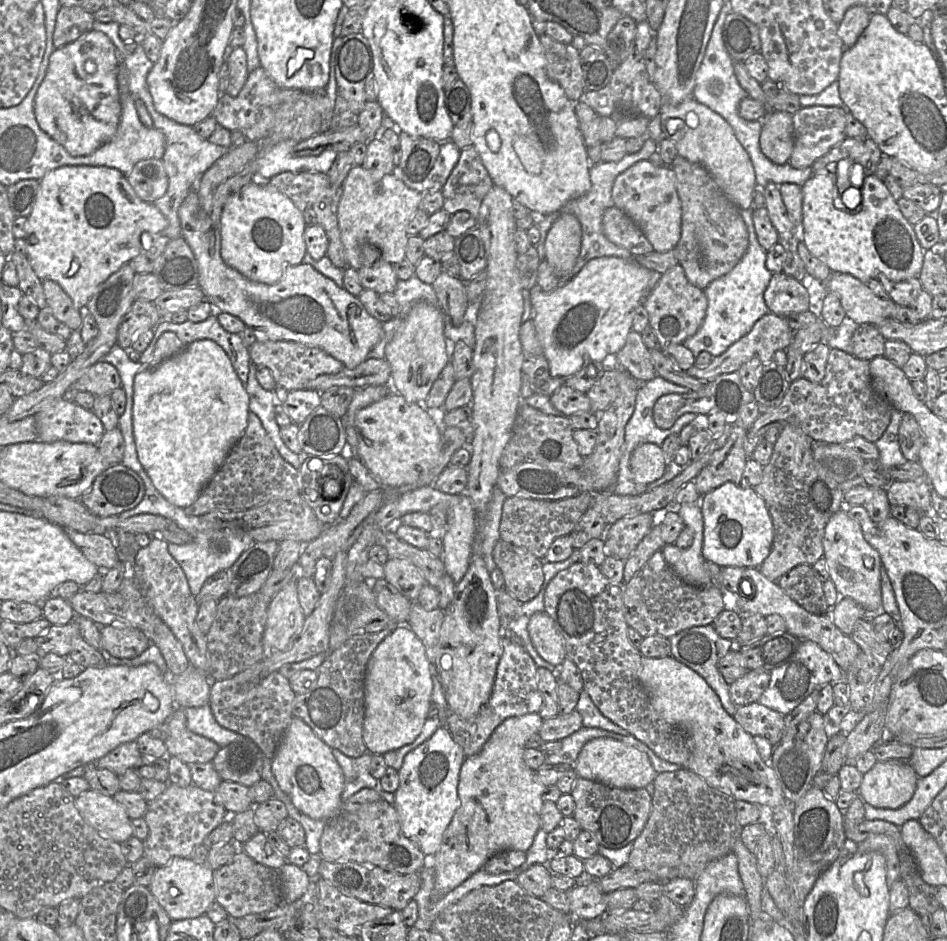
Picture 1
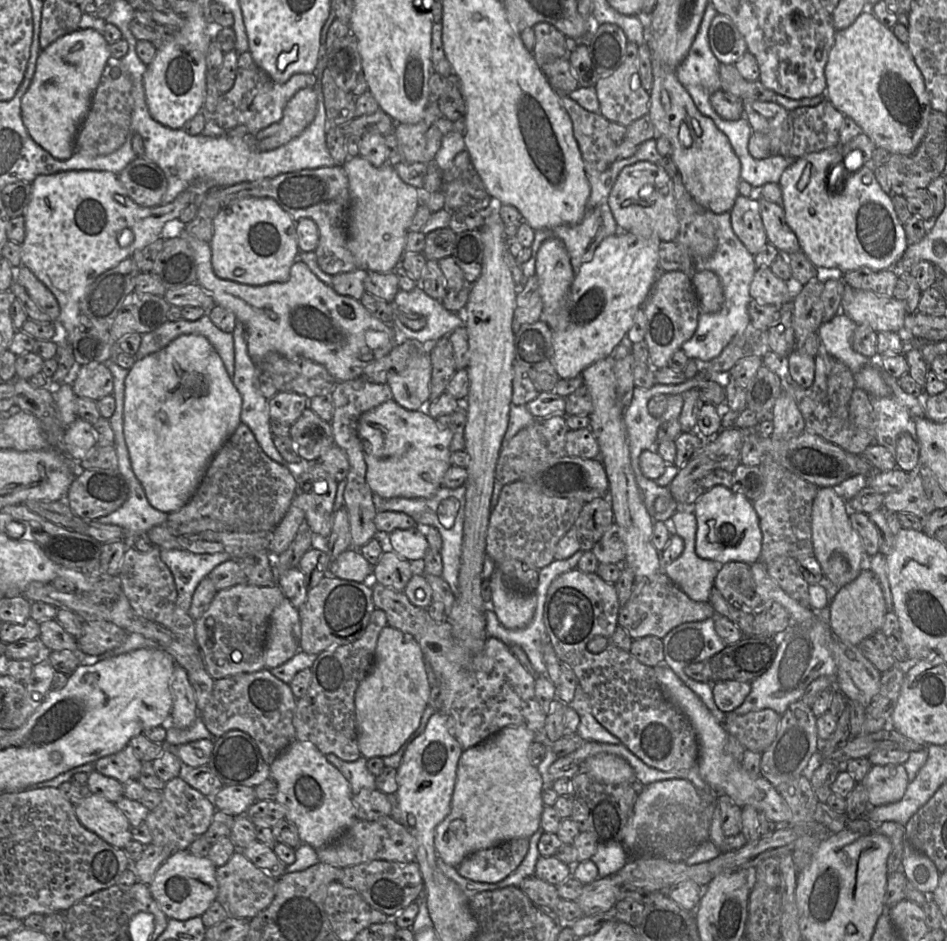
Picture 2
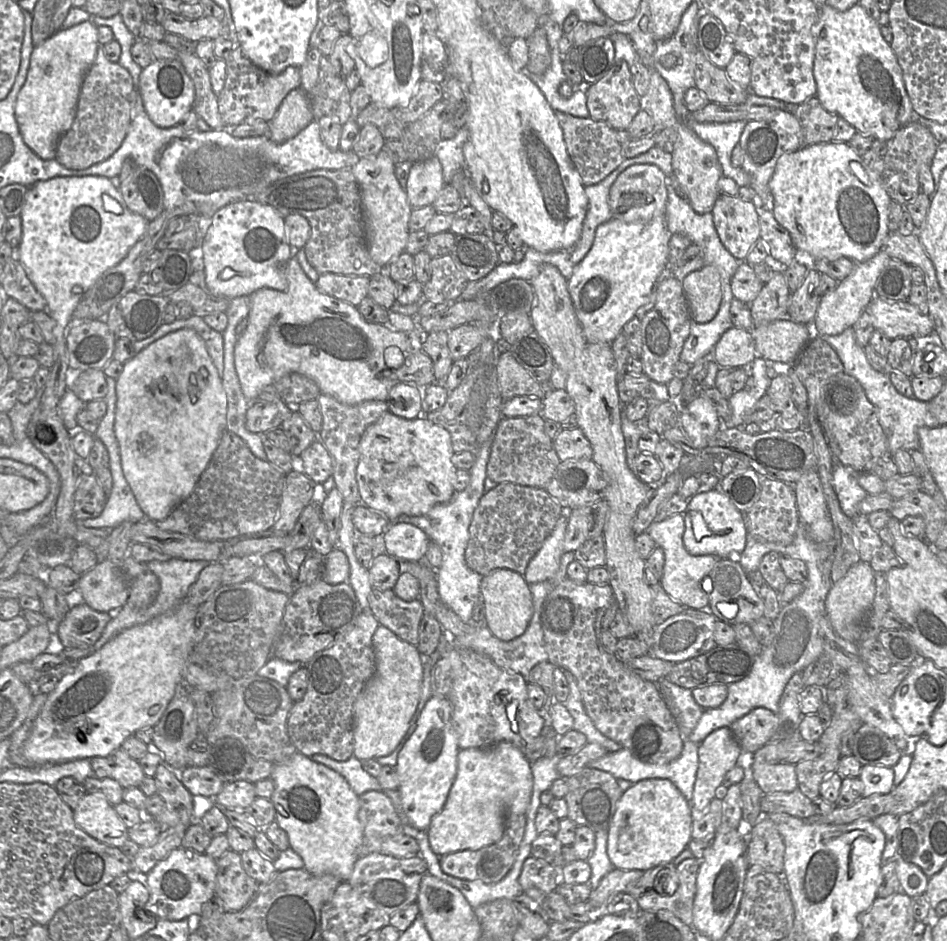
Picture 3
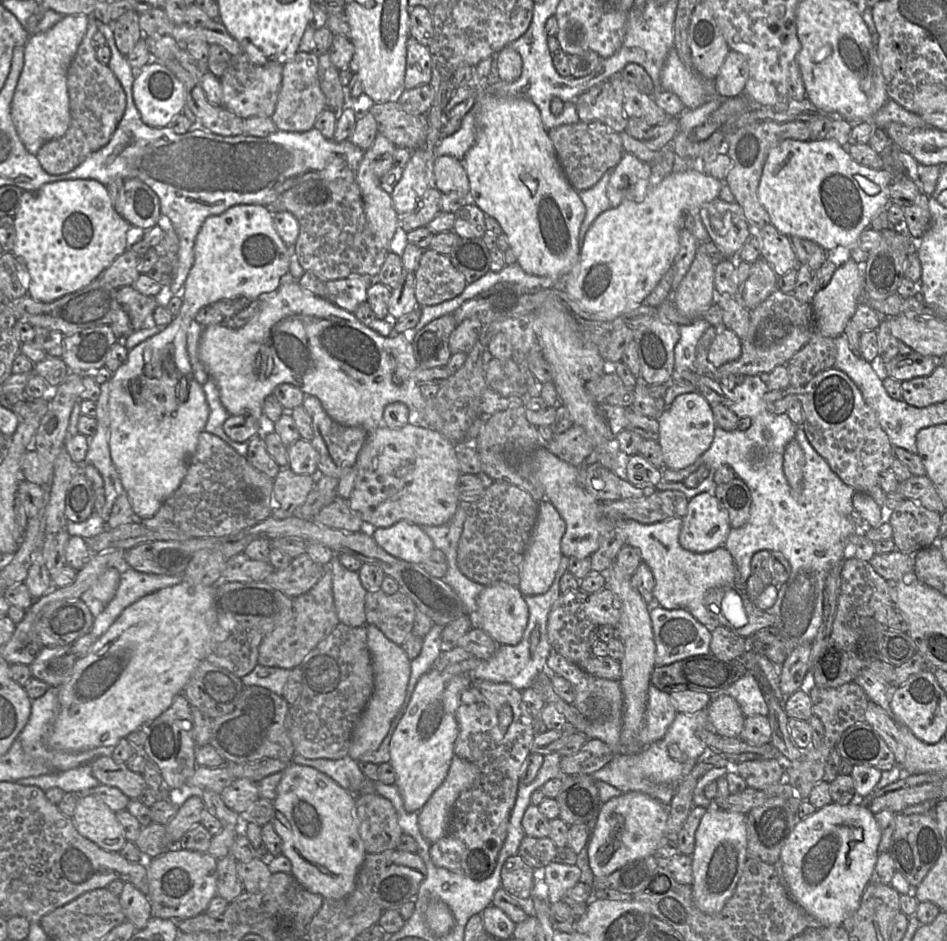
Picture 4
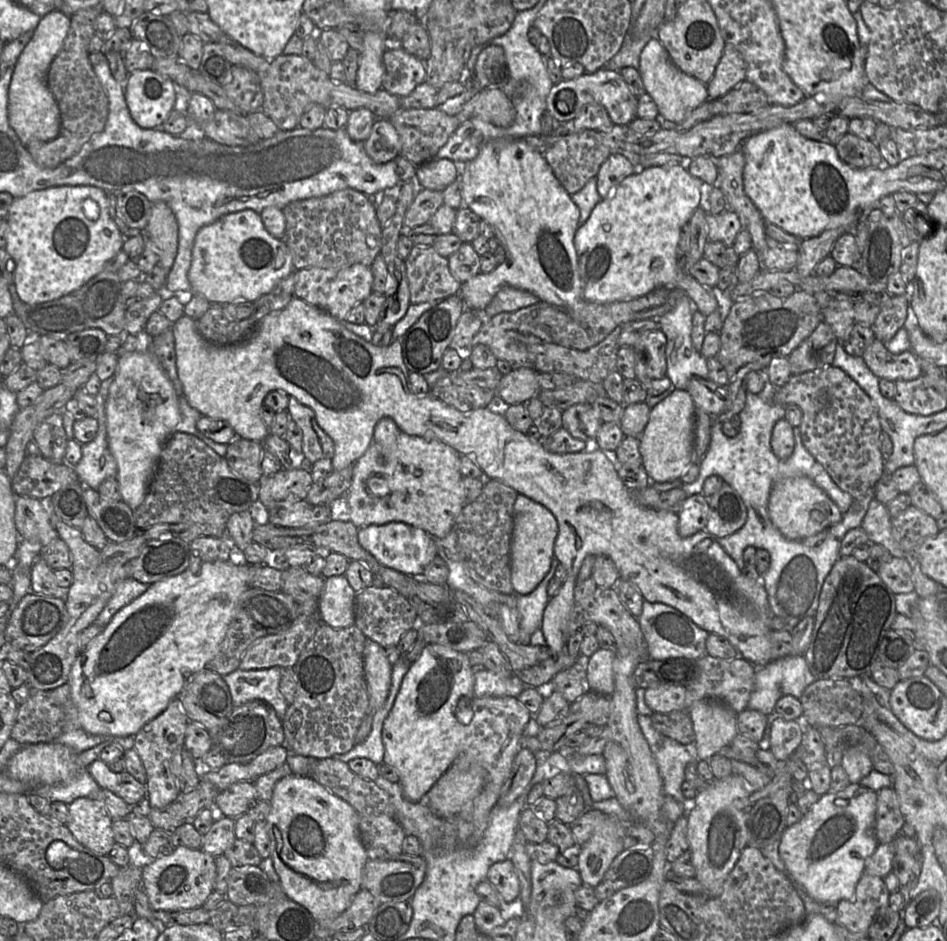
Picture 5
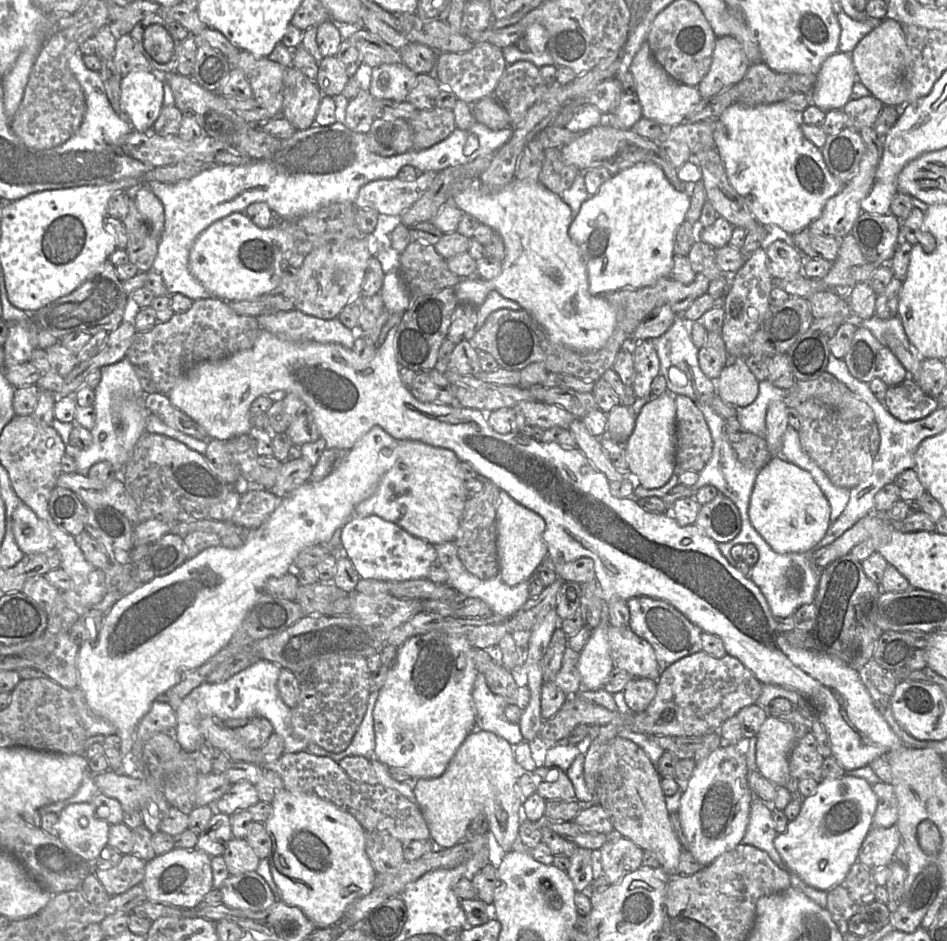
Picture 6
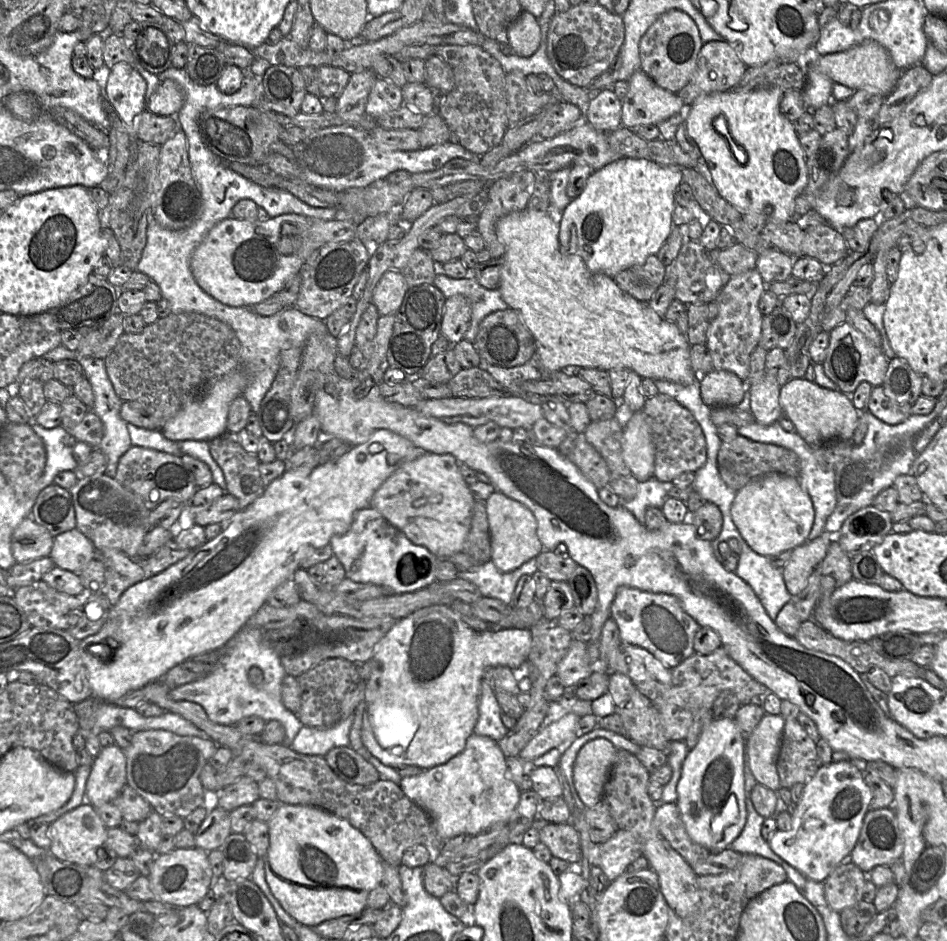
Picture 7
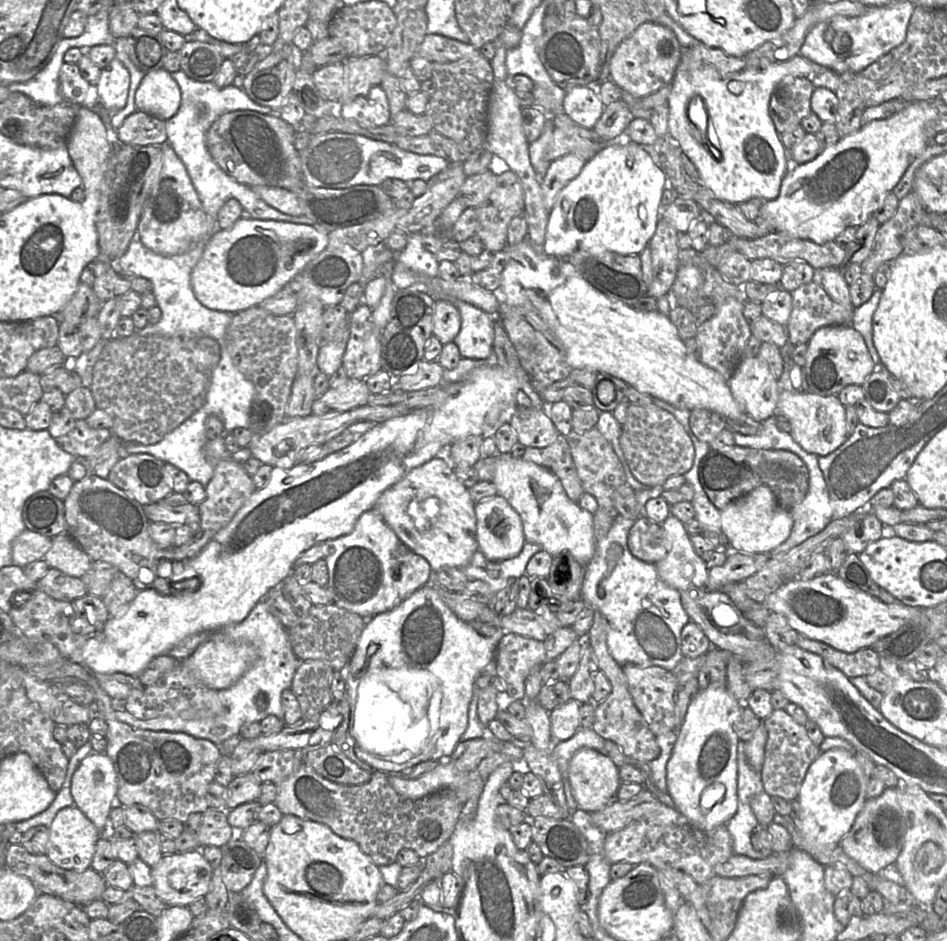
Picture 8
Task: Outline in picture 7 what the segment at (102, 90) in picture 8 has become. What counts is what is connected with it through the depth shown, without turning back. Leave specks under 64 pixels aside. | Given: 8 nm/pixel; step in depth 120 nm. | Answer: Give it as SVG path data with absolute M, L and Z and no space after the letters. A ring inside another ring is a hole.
M121 63L111 69L106 81L105 93L125 124L130 142L141 141L135 135L133 120L147 110L146 91L145 79L131 65Z

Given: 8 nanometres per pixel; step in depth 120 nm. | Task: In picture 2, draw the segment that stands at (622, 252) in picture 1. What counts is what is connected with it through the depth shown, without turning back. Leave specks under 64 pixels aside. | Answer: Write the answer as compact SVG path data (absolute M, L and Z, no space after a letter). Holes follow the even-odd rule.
M653 138L641 144L638 147L636 153L631 157L625 159L617 159L600 174L591 174L587 176L591 192L586 203L582 220L575 225L559 225L552 228L536 230L533 243L530 246L532 250L531 257L527 262L521 264L523 275L526 278L529 278L530 276L535 274L536 257L538 250L542 242L551 237L559 238L564 242L570 256L571 265L576 274L583 263L588 262L593 258L596 248L606 237L621 233L608 202L610 192L617 180L620 171L624 167L635 164L638 161L649 161L652 163L656 163L661 158L662 156L657 150L656 140L655 138Z

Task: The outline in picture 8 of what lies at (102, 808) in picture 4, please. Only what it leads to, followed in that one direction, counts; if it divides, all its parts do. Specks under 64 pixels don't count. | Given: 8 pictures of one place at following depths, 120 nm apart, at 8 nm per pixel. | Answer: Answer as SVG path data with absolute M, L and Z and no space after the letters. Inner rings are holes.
M76 806L58 812L49 829L47 856L58 867L84 872L91 867L101 832Z

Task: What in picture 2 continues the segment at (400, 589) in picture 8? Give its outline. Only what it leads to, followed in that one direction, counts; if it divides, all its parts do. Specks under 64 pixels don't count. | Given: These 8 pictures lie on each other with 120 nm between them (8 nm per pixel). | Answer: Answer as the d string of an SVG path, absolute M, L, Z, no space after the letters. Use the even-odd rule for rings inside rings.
M421 527L396 529L390 533L393 551L413 564L420 564L429 550L429 544Z

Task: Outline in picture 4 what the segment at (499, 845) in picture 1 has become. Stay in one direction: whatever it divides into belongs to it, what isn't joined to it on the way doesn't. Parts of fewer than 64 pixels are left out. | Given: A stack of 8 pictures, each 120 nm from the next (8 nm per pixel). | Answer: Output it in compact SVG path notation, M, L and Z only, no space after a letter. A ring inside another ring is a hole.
M454 755L446 778L418 812L420 831L430 844L446 834L455 801L479 776L480 769L474 763Z

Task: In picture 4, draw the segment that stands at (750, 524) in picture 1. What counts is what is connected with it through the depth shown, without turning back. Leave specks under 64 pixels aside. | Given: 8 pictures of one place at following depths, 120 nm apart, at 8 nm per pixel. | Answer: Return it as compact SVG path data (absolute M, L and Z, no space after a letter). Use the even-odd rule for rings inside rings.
M702 492L688 500L686 514L681 518L679 543L685 550L705 553L724 545L731 525L727 510L713 493Z

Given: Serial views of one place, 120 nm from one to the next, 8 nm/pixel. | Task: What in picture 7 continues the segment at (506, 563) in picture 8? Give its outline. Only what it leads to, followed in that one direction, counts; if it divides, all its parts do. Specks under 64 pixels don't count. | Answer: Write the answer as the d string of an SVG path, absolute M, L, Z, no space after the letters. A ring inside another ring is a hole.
M464 552L448 558L457 569L457 578L473 583L482 597L495 598L509 605L521 576L532 576L537 570L537 560L532 558L512 572L503 573L492 560L478 563Z

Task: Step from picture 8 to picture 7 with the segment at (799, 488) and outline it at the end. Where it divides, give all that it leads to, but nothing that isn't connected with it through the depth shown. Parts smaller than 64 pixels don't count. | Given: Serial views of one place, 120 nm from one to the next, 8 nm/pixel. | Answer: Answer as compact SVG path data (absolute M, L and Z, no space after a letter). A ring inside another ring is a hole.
M740 435L731 441L722 442L717 455L717 466L722 480L735 491L770 473L798 478L801 472L801 462L794 451L774 444L752 441Z

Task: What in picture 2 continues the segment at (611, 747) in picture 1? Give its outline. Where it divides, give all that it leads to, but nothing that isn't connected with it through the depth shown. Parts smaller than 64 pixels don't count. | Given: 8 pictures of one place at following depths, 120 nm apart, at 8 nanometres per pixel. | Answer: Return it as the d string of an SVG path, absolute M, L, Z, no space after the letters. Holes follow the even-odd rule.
M601 753L587 758L580 770L605 784L622 784L636 781L634 769L622 757Z

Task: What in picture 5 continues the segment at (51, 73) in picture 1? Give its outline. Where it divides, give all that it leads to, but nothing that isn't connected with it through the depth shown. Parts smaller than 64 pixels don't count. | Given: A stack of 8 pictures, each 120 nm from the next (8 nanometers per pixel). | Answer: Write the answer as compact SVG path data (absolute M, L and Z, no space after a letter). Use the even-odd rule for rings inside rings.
M60 10L42 16L33 37L19 56L9 87L8 120L24 146L31 142L55 139L61 128L61 115L57 101L47 85L50 65L60 52L67 37L71 15Z

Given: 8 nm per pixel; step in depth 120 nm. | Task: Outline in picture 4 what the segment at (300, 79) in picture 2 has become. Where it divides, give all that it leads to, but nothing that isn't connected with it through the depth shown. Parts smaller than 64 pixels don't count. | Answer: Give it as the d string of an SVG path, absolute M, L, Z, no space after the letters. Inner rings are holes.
M244 53L232 56L226 71L220 78L223 106L242 119L252 116L271 118L281 87L282 68L281 64L255 64Z

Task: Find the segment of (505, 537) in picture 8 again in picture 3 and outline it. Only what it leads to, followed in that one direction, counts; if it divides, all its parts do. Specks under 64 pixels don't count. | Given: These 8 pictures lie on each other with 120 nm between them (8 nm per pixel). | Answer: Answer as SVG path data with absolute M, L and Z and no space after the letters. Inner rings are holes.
M567 512L562 515L551 534L545 539L543 545L530 560L524 579L530 585L549 580L557 573L560 567L560 559L563 555L563 542L568 525Z

